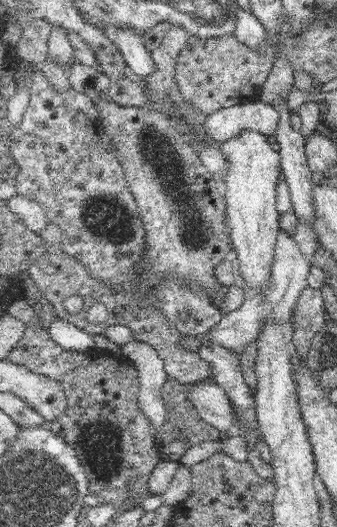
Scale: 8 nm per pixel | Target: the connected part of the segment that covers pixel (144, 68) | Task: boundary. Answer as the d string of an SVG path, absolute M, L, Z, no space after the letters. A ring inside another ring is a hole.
M117 27L111 33L127 66L145 78L154 71L154 61L145 48L144 37L131 27Z

